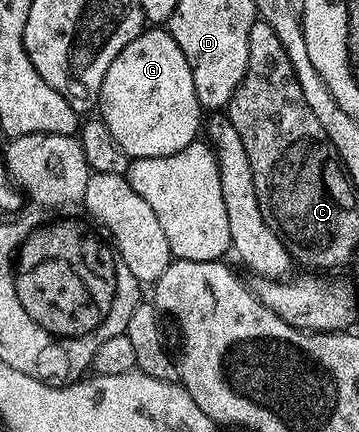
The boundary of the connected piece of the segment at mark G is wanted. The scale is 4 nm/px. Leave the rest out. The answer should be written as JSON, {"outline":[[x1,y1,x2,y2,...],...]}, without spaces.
{"outline":[[147,27,113,63,109,63,109,71,105,71,105,79,99,92,98,116,109,127,109,135,126,151,128,158,164,157,173,155,201,133,201,106,197,99,197,91,193,87,193,71,170,32,163,27]]}

